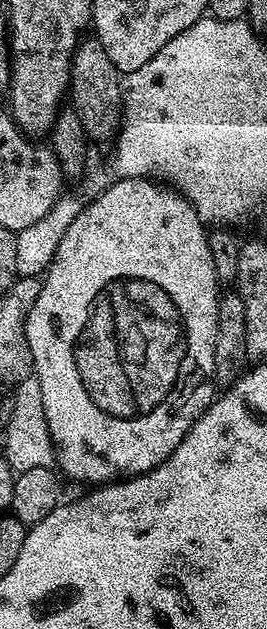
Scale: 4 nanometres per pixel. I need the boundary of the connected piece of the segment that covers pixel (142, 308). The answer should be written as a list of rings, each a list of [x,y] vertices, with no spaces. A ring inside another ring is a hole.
[[[119,178],[111,183],[108,183],[106,187],[104,187],[103,192],[96,200],[91,201],[85,210],[81,210],[81,214],[77,214],[77,218],[73,218],[72,224],[69,225],[69,230],[65,230],[65,238],[61,238],[61,246],[57,246],[55,260],[47,267],[45,279],[43,280],[43,289],[41,290],[41,294],[37,294],[37,302],[33,302],[33,310],[29,310],[29,318],[27,319],[27,341],[29,342],[31,357],[35,363],[33,374],[40,380],[45,422],[48,423],[49,434],[54,444],[54,455],[57,457],[58,467],[61,469],[64,477],[72,476],[75,480],[84,480],[85,483],[91,484],[87,486],[102,486],[108,482],[118,481],[120,478],[137,476],[141,472],[148,472],[154,468],[158,468],[161,462],[165,462],[165,458],[169,458],[169,454],[173,454],[173,450],[177,450],[177,446],[183,441],[185,434],[189,434],[189,430],[197,422],[197,418],[201,418],[203,411],[209,407],[217,395],[215,371],[213,370],[213,350],[217,342],[217,318],[219,317],[221,281],[219,275],[215,272],[213,254],[207,245],[208,229],[195,212],[195,207],[192,206],[184,196],[180,196],[178,192],[172,190],[170,187],[164,186],[162,183],[156,182],[154,179]]]

